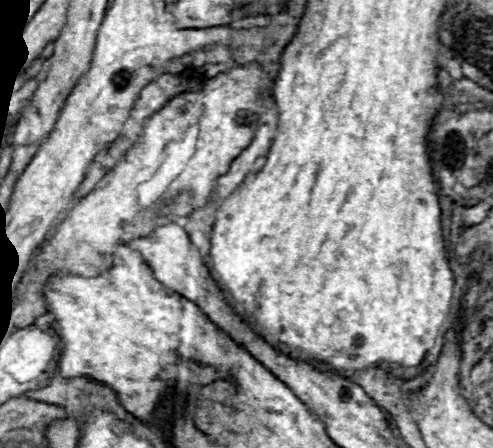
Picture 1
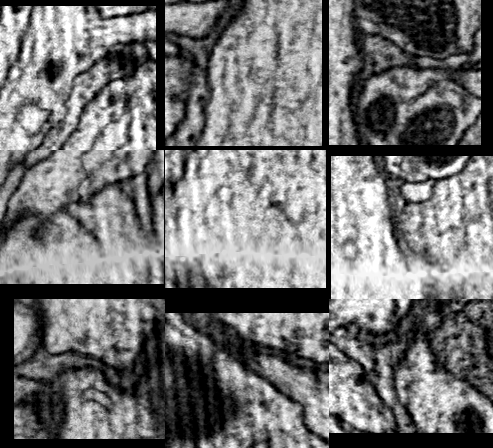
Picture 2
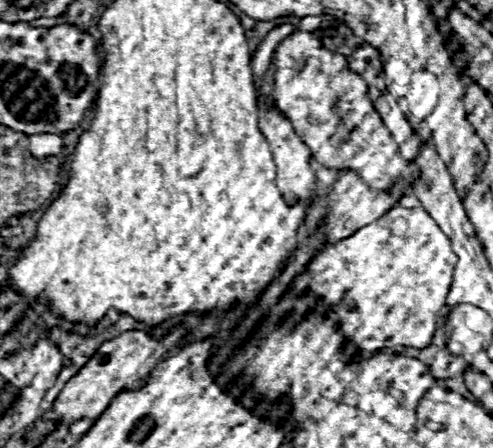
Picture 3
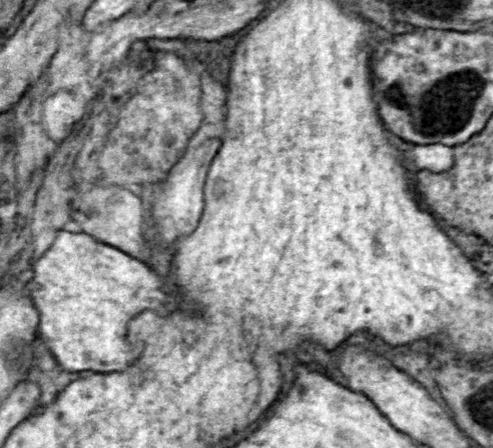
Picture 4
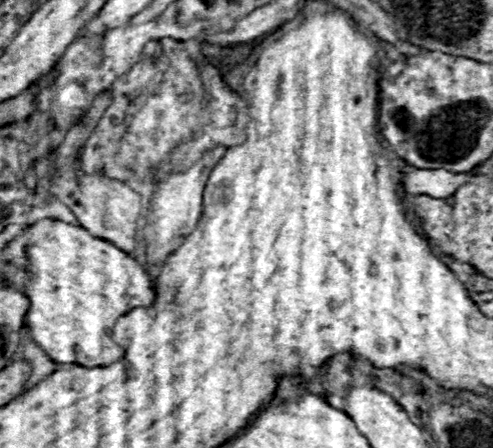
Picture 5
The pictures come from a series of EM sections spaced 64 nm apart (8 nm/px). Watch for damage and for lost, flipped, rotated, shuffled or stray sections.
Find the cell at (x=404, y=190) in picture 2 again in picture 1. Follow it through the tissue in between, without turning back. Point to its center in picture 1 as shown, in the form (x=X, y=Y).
(x=475, y=215)

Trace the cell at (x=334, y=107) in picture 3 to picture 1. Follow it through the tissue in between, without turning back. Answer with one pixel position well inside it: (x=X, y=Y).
(x=169, y=174)

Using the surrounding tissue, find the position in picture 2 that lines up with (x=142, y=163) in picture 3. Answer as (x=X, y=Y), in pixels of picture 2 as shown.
(x=311, y=188)

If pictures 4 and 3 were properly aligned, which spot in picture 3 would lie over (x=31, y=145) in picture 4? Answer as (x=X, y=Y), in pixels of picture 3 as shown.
(x=448, y=118)

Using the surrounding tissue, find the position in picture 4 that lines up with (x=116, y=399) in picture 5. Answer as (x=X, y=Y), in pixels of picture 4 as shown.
(x=135, y=402)

